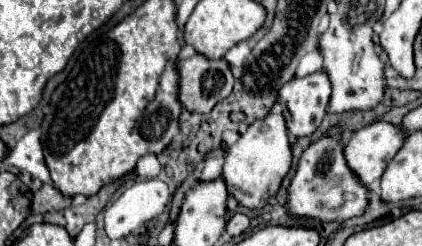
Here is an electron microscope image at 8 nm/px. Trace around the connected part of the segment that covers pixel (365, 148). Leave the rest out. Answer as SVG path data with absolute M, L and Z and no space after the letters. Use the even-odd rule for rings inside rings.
M374 121L366 127L362 127L360 131L356 131L356 135L348 141L348 145L344 147L344 155L348 161L348 167L360 177L360 181L368 187L368 198L370 207L370 197L372 197L372 189L380 188L381 178L384 175L384 169L388 167L388 161L392 161L392 157L400 151L400 145L404 145L404 129L400 129L400 125L394 123L386 123L386 121Z

